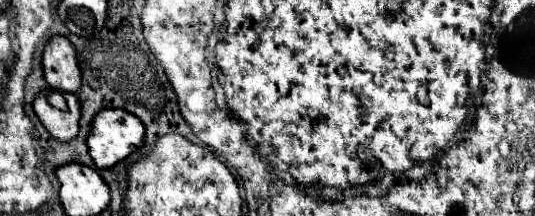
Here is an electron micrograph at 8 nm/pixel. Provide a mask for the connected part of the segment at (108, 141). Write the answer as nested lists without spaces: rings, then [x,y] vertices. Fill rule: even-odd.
[[[120,108],[102,110],[86,144],[98,168],[112,168],[144,144],[144,134],[146,128],[134,114]]]

